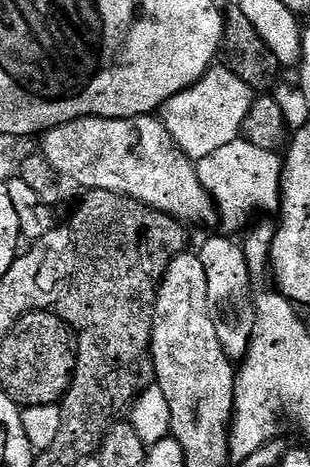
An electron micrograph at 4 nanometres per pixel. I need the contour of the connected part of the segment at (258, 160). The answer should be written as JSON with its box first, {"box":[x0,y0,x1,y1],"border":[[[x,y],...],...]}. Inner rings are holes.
{"box":[196,138,283,233],"border":[[[238,138],[230,145],[212,151],[207,158],[196,161],[196,165],[199,182],[213,201],[216,215],[221,215],[226,233],[240,233],[254,219],[252,216],[256,212],[276,213],[280,209],[283,160],[278,153],[259,150],[259,146],[251,146],[251,142]]]}

